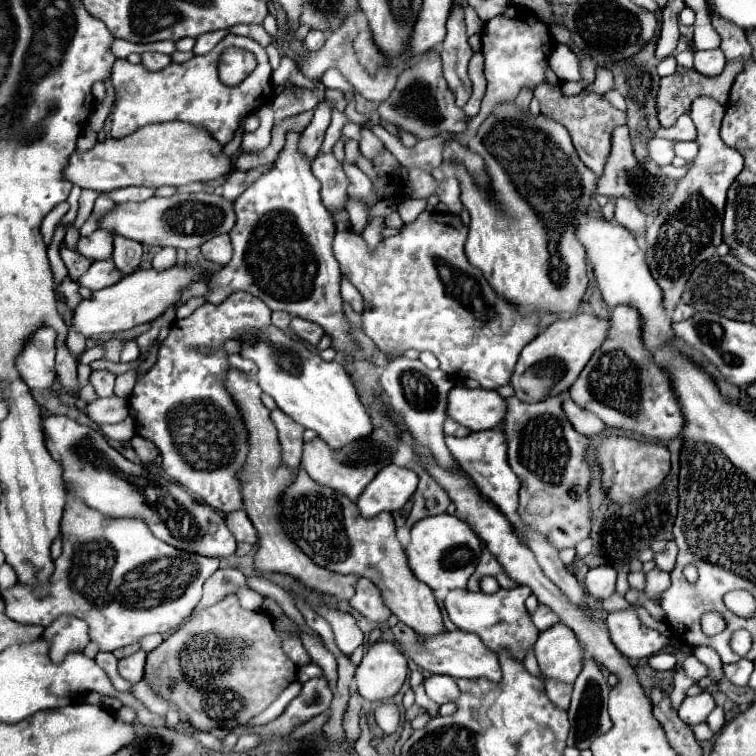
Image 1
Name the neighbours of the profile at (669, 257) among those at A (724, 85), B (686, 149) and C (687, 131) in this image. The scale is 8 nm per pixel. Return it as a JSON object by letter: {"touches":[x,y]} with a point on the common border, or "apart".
{"A":{"touches":[708,96]},"B":{"touches":[697,150]},"C":{"touches":[694,125]}}

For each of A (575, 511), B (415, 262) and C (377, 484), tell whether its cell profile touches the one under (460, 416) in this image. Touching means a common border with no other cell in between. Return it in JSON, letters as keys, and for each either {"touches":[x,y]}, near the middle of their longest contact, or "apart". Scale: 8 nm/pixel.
{"A":{"touches":[505,410]},"B":{"touches":[488,388]},"C":"apart"}

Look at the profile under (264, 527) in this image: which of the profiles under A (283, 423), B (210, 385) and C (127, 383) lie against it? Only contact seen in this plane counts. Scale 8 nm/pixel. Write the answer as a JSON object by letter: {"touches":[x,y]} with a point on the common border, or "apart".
{"A":{"touches":[280,442]},"B":{"touches":[246,432]},"C":"apart"}

